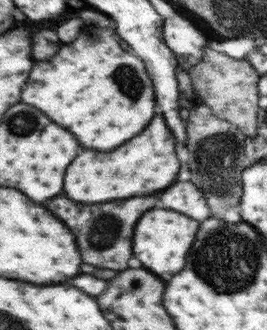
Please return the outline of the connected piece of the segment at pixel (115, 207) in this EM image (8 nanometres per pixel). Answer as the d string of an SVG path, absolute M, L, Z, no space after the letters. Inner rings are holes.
M151 193L143 197L129 197L127 201L111 201L107 205L83 205L83 207L63 197L55 197L55 201L47 205L47 209L59 213L59 217L63 217L63 221L67 221L71 229L75 229L75 237L79 237L79 249L83 249L83 257L87 257L89 265L95 263L95 267L121 272L127 269L127 261L131 257L131 241L127 239L131 239L133 225L147 209L153 207L155 197L157 193ZM95 251L97 251L97 261L95 261Z

